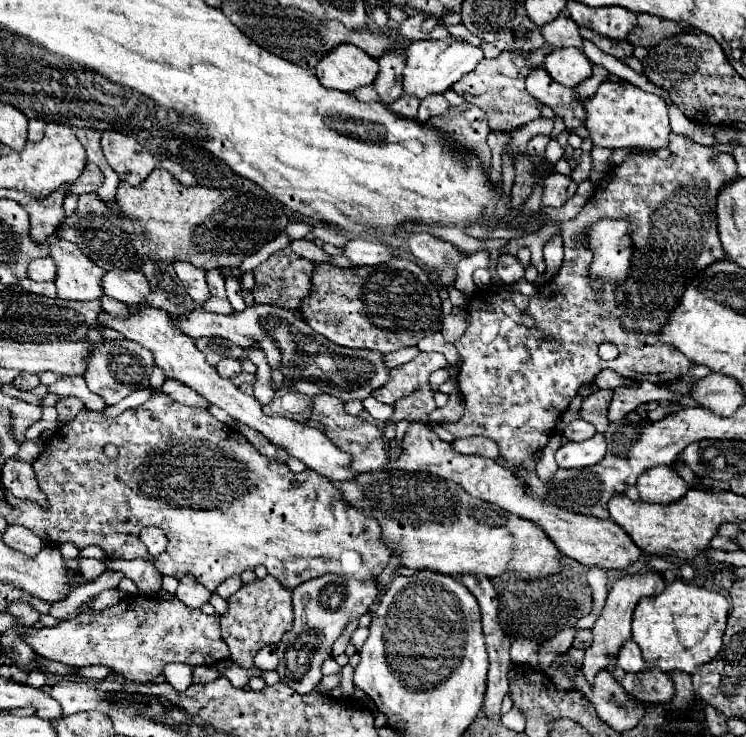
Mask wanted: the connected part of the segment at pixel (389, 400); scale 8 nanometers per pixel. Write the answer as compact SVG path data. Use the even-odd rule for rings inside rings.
M419 352L417 358L413 358L411 362L393 368L389 374L389 380L377 388L375 392L371 392L371 396L375 396L379 402L383 404L395 404L395 400L409 396L411 392L415 392L415 388L419 388L421 384L425 384L429 380L429 374L445 368L447 360L443 354L439 352Z

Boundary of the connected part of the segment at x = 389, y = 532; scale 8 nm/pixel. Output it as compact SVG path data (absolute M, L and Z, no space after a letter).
M381 470L371 474L359 474L353 482L339 484L345 500L379 518L383 528L383 542L401 554L403 566L407 568L429 568L443 574L485 574L489 578L501 576L503 572L515 572L523 582L549 578L561 572L561 552L551 542L551 538L541 530L539 524L523 520L511 512L497 508L485 500L469 496L459 484L423 472L403 472L403 470Z

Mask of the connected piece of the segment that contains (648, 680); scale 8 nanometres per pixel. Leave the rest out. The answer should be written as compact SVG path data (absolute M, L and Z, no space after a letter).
M647 670L639 676L625 674L625 678L621 680L621 686L625 688L625 692L629 696L643 700L643 702L651 702L651 704L671 702L675 696L671 676L667 676L659 670Z

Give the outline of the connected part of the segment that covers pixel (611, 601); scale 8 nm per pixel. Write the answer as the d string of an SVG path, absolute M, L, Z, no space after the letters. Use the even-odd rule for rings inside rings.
M657 574L623 576L623 578L619 578L613 584L613 588L611 588L611 592L607 596L607 602L603 606L603 612L595 620L595 626L593 626L593 644L591 644L591 648L585 650L585 658L581 662L581 672L583 672L583 676L585 676L585 680L589 684L593 684L593 678L597 676L597 672L611 668L611 658L615 658L619 654L621 646L631 638L631 618L633 618L633 610L635 610L637 602L641 598L653 598L653 596L661 594L663 588L665 588L665 582Z

